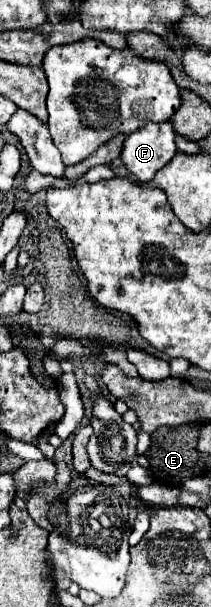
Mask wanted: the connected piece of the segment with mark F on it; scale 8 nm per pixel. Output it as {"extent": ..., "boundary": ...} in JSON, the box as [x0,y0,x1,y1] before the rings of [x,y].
{"extent":[122,121,176,181],"boundary":[[[170,121],[148,123],[130,133],[124,141],[122,161],[138,181],[152,181],[154,175],[176,155],[176,133]]]}

